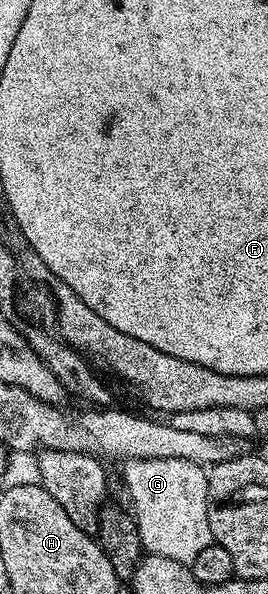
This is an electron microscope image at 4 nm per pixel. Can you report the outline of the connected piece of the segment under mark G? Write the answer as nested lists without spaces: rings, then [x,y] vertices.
[[[147,456],[123,461],[122,474],[132,500],[132,514],[147,553],[190,564],[212,541],[208,512],[208,477],[203,465],[178,458]]]

